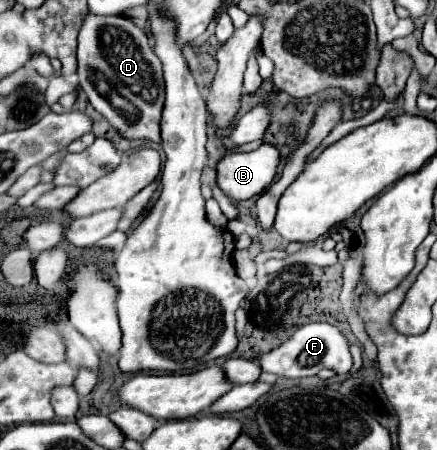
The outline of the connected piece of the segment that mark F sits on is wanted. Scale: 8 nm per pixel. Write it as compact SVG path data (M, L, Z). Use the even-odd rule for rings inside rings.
M309 323L309 325L299 327L293 333L293 337L289 337L283 345L257 357L257 363L261 371L275 373L279 377L289 377L289 379L311 377L311 375L317 375L325 367L333 369L335 373L347 373L353 367L349 341L341 335L341 331L335 325L329 325L329 323Z

